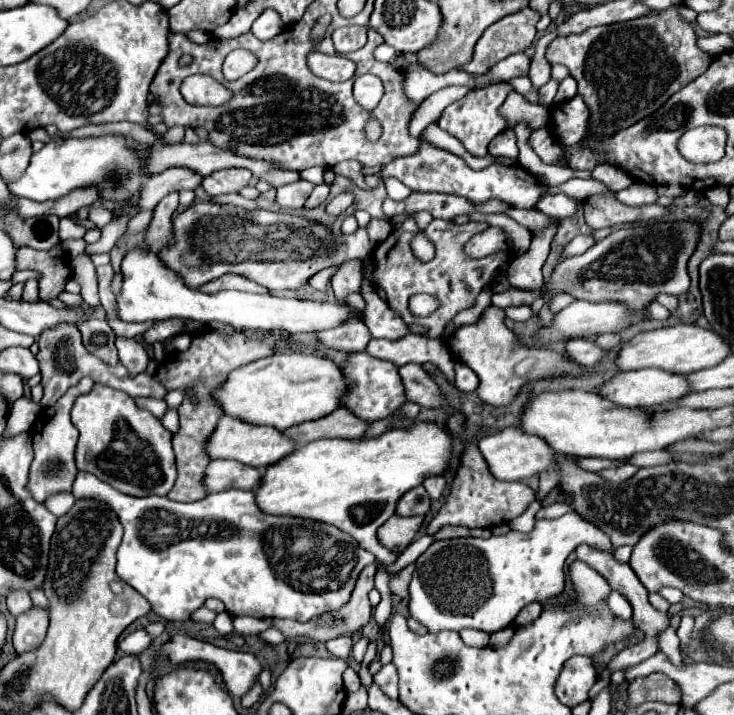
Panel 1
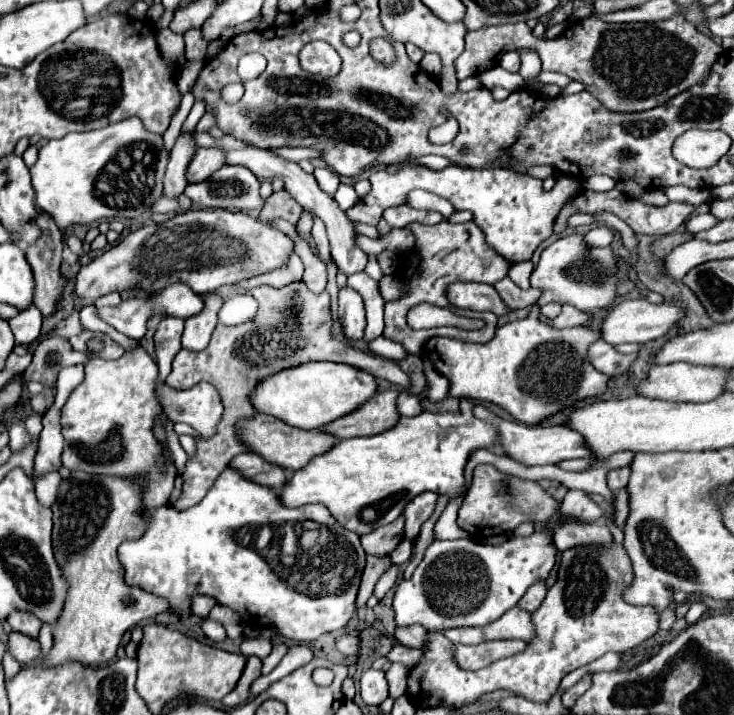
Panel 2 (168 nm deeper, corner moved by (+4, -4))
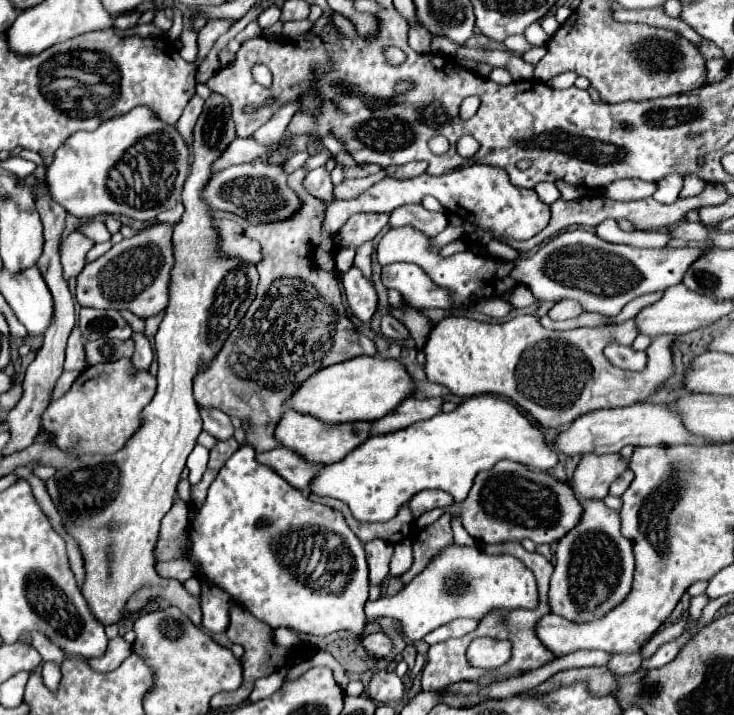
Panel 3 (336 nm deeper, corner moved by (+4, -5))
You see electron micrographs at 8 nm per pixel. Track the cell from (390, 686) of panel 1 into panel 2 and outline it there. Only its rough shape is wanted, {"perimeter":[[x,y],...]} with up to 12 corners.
{"perimeter":[[393,663],[387,671],[389,695],[393,699],[407,693],[409,669]]}

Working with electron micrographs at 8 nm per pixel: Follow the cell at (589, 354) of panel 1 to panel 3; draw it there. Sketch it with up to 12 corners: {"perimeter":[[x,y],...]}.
{"perimeter":[[609,344],[603,354],[621,370],[643,370],[647,354]]}

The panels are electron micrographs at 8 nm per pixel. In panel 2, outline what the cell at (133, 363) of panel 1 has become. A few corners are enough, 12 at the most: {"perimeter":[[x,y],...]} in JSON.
{"perimeter":[[95,305],[79,311],[83,329],[101,331],[121,343],[125,349],[135,345],[115,327],[107,325]]}

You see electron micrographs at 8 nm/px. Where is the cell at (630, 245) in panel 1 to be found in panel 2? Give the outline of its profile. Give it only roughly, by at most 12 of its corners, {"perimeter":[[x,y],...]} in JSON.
{"perimeter":[[451,283],[445,289],[457,309],[507,315],[493,285]]}

